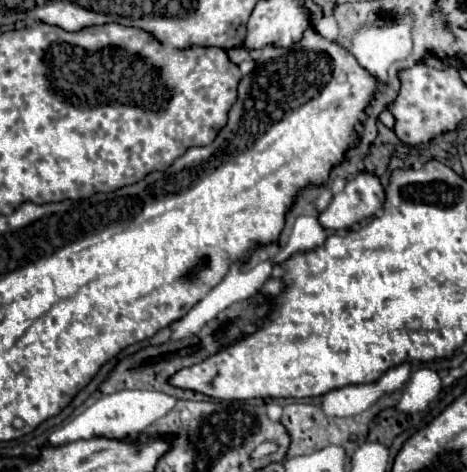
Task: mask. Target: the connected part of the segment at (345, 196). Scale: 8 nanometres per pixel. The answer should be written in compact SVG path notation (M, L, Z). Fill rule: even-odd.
M357 172L341 192L333 194L329 206L319 214L327 230L349 230L363 218L375 216L385 202L385 192L375 174Z

